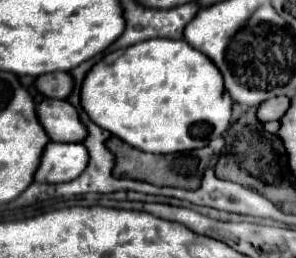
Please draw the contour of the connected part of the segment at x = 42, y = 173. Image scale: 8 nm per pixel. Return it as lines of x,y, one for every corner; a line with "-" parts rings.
49,141
41,163
35,171
39,183
65,183
79,177
87,165
87,149
81,143
53,143

